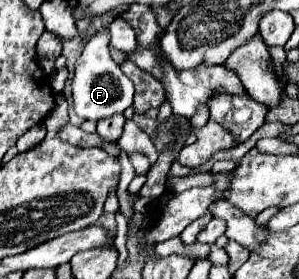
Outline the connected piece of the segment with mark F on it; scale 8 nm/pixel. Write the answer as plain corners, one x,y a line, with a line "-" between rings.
98,32
96,36
92,36
86,42
86,46
76,62
76,68
74,68
74,80
72,80
74,112
84,120
108,118
112,114
118,114
118,112
124,112
126,108
130,108
132,96
134,96
132,82
124,76
120,66
110,56
110,34

